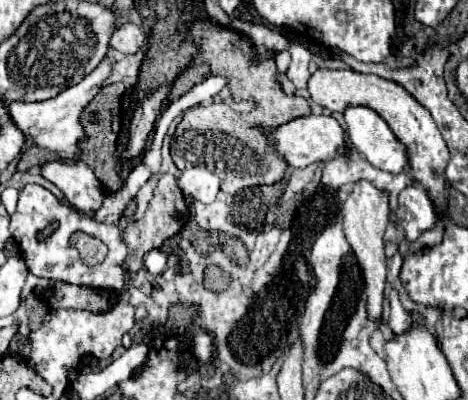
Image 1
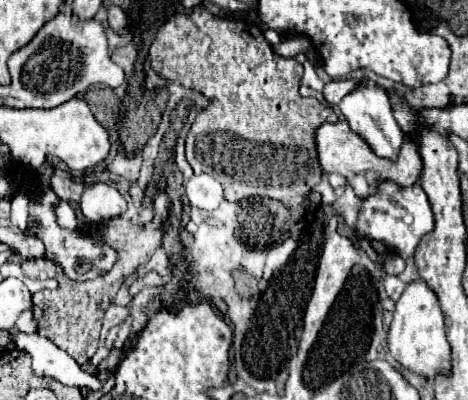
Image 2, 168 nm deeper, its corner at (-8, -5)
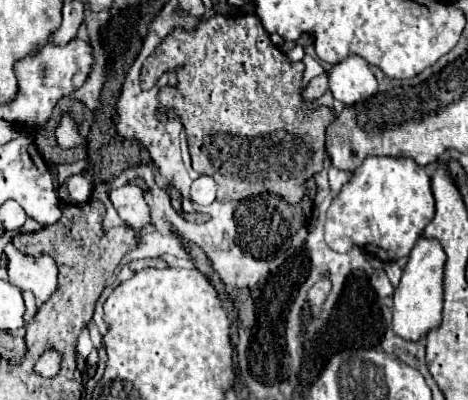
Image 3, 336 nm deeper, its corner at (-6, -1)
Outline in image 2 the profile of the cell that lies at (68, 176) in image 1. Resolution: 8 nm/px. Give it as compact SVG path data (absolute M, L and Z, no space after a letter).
M98 182L98 184L84 188L82 198L80 198L80 208L82 208L82 214L90 222L96 224L100 220L104 222L126 212L126 200L122 198L118 190L110 188L108 184Z

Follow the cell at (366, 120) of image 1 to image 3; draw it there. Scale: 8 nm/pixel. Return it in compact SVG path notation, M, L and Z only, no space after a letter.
M346 56L346 60L332 64L326 74L334 98L344 102L346 106L366 100L378 92L378 82L362 56Z

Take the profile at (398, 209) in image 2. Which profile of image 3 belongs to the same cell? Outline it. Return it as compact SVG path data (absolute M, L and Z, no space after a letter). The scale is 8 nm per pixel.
M368 156L342 186L338 196L332 200L326 218L326 244L336 252L348 252L352 246L358 246L366 252L376 254L382 262L398 260L408 256L424 226L434 216L434 196L430 186L430 176L410 158L394 156Z

